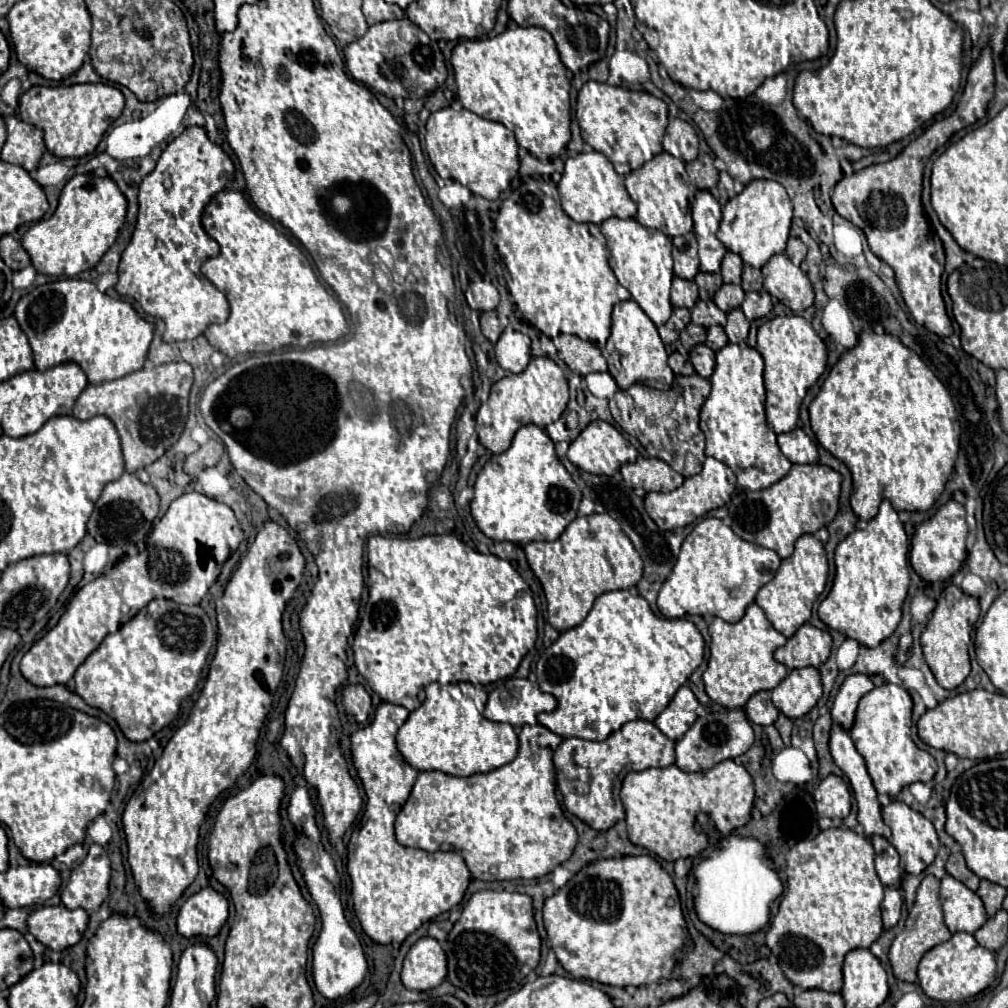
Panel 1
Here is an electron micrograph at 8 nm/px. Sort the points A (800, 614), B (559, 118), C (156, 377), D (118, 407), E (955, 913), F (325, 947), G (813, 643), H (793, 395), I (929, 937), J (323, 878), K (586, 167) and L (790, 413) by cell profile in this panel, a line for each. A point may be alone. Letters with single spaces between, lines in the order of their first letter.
A
B
C D
E
F J
G
H L
I
K

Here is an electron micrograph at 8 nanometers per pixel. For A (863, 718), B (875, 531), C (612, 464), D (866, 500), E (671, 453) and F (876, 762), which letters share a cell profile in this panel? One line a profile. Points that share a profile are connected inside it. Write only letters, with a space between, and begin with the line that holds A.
A F
B
C
D
E

